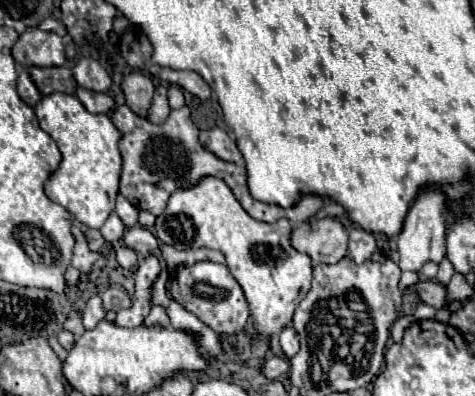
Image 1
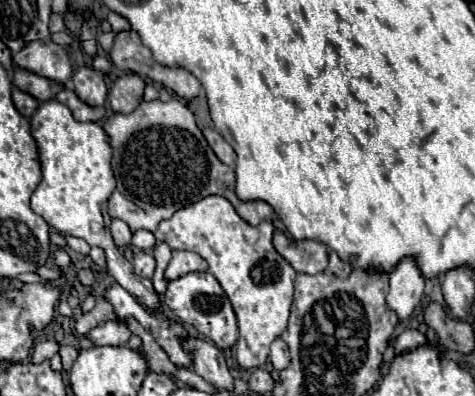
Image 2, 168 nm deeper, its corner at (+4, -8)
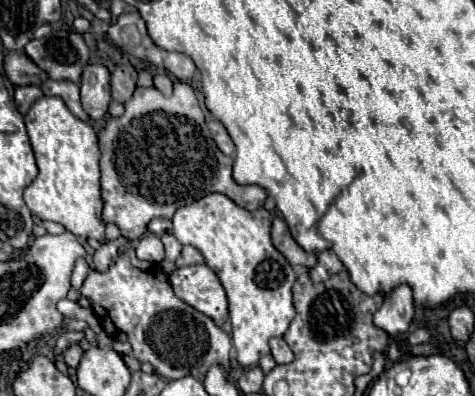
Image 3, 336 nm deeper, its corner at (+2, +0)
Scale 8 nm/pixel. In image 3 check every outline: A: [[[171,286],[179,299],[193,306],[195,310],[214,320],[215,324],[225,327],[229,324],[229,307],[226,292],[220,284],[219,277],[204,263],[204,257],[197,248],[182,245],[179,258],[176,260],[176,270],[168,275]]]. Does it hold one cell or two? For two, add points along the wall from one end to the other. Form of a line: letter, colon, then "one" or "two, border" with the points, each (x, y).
A: two, border (204, 263), (190, 265), (176, 268)

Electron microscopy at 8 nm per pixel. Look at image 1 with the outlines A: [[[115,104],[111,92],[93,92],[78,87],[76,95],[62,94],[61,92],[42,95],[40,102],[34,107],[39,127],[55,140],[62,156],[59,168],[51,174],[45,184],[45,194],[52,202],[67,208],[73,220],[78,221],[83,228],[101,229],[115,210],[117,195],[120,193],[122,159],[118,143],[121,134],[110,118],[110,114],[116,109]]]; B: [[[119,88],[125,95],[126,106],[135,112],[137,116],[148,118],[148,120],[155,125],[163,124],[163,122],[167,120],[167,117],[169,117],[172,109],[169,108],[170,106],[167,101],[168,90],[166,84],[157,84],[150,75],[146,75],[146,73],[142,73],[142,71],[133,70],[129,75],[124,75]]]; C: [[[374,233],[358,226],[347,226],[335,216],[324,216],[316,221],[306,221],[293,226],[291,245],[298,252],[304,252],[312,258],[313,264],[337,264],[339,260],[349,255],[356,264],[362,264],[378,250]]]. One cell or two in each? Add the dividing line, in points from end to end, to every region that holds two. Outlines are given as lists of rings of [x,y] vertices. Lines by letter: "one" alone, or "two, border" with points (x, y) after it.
A: two, border (76, 94), (80, 103), (88, 111), (107, 113), (109, 115)
B: two, border (157, 84), (148, 110), (148, 117)
C: two, border (349, 226), (347, 229), (348, 254)

